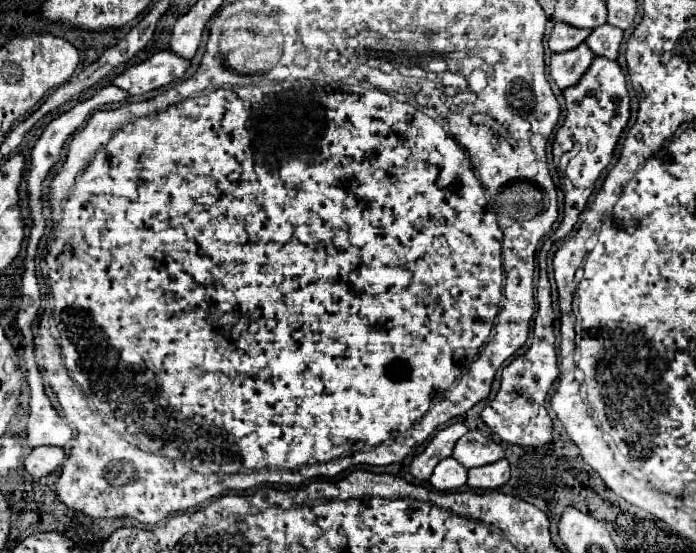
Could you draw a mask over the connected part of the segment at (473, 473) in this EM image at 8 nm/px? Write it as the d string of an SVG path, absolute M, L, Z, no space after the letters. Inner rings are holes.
M501 459L499 463L491 463L485 467L471 469L467 485L471 489L493 491L493 489L503 487L507 481L509 481L509 463L507 463L507 459Z

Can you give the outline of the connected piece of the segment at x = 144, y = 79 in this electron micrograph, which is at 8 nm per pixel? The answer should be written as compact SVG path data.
M159 51L147 61L129 67L125 73L121 73L113 85L121 87L129 95L143 95L153 89L165 87L173 81L183 79L185 71L191 67L191 61L179 59L179 55L171 51Z

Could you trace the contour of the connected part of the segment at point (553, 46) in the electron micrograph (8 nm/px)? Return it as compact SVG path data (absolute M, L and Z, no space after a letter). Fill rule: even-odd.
M555 23L551 39L549 39L549 49L553 53L561 53L567 49L577 47L581 41L585 41L585 37L591 31L579 31L577 27L567 27L567 23Z

